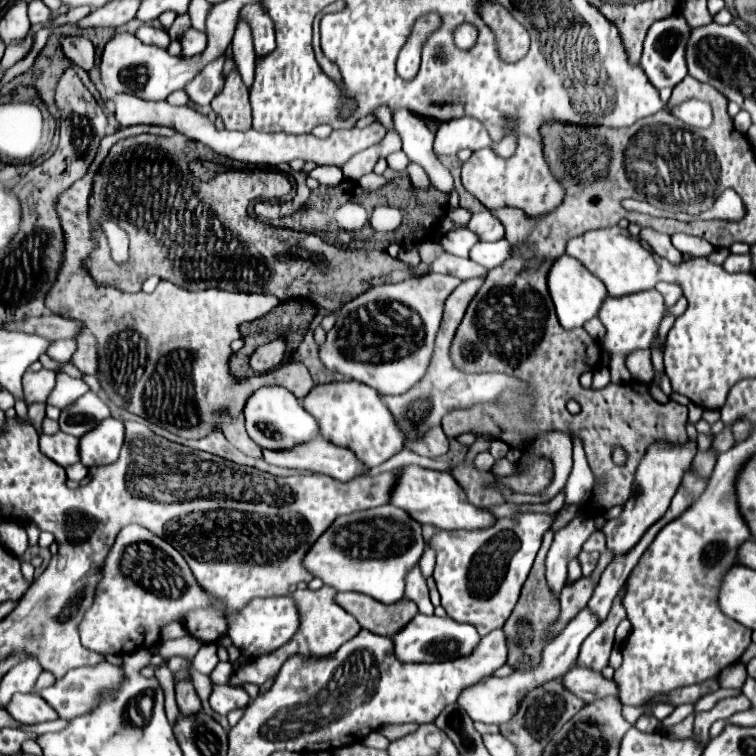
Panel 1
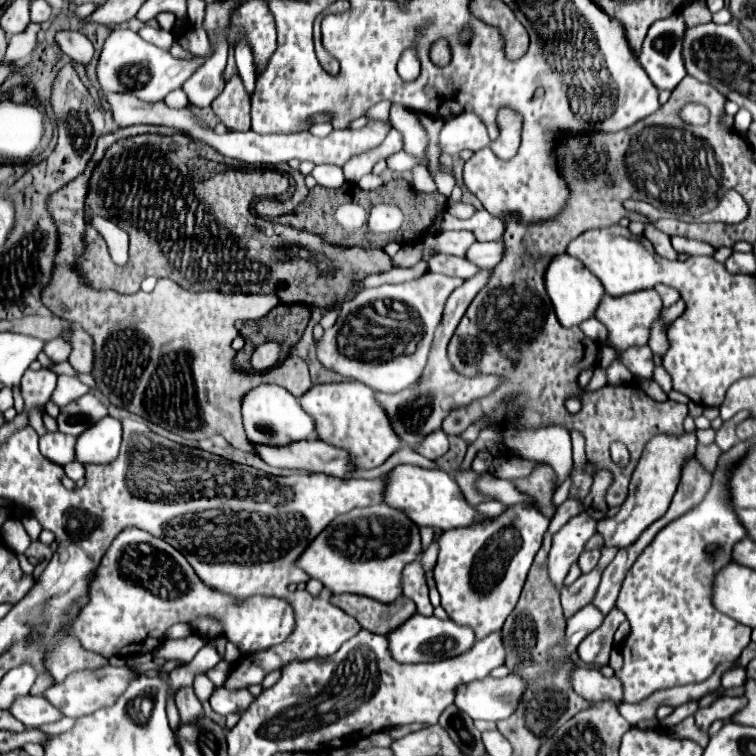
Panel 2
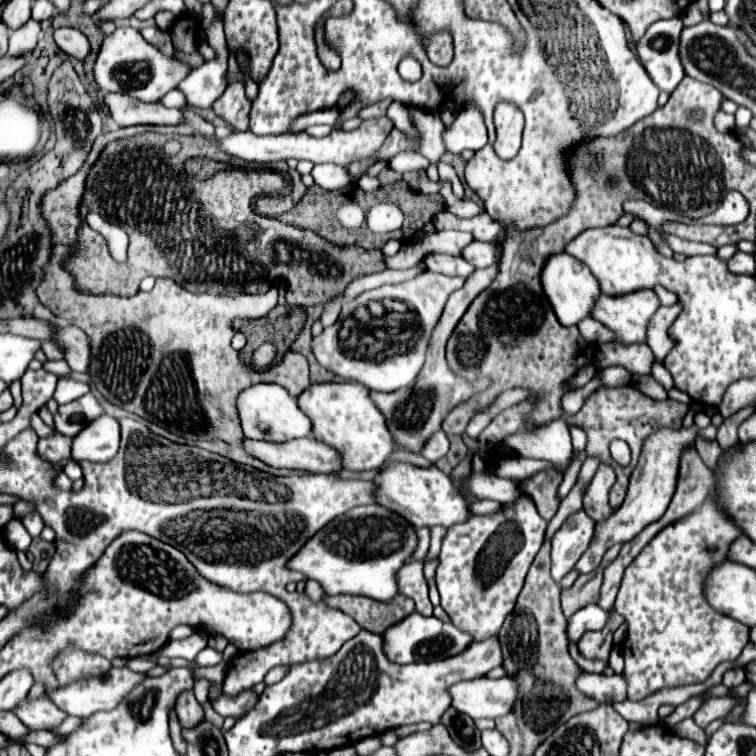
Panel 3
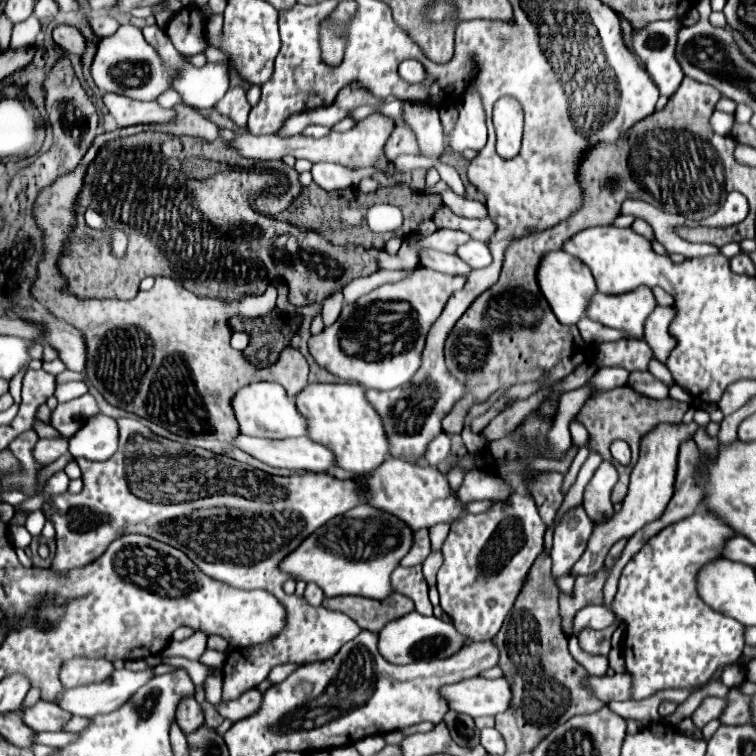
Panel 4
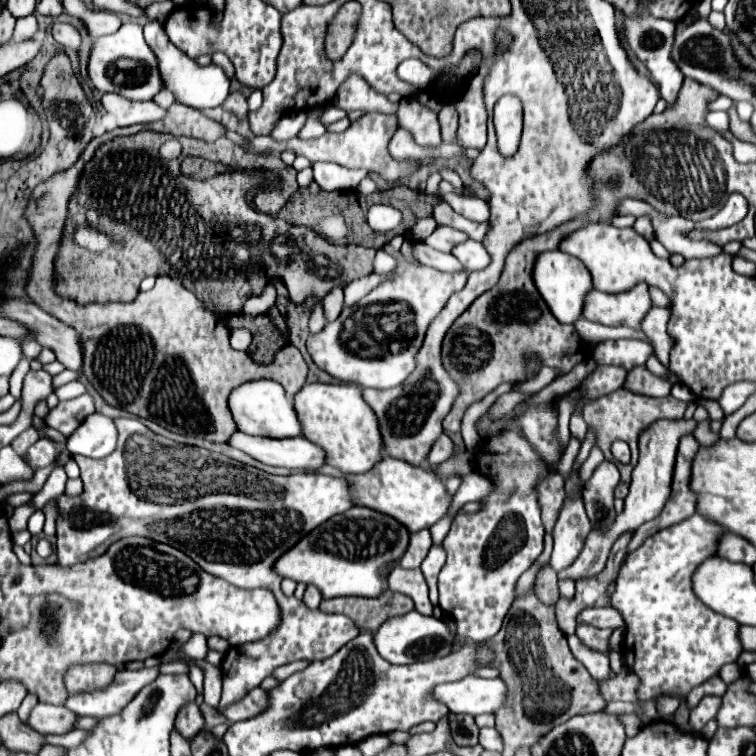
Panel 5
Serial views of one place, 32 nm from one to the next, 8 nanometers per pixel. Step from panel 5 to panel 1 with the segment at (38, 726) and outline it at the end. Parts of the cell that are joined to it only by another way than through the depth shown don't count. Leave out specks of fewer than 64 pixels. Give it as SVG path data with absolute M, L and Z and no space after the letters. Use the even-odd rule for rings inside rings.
M34 692L12 696L6 710L20 724L36 724L36 722L46 722L46 720L58 718L54 708L46 700L40 700L40 696Z

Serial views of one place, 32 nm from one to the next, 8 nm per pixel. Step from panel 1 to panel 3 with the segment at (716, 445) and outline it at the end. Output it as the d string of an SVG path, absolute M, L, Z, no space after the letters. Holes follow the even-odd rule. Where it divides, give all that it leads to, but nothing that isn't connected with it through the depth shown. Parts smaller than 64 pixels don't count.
M744 408L744 410L738 410L734 416L730 416L730 418L726 418L726 420L722 422L722 426L718 428L716 442L718 442L724 450L732 448L732 446L738 442L736 428L740 426L740 422L744 422L748 416L752 416L752 412L754 412L752 408Z

